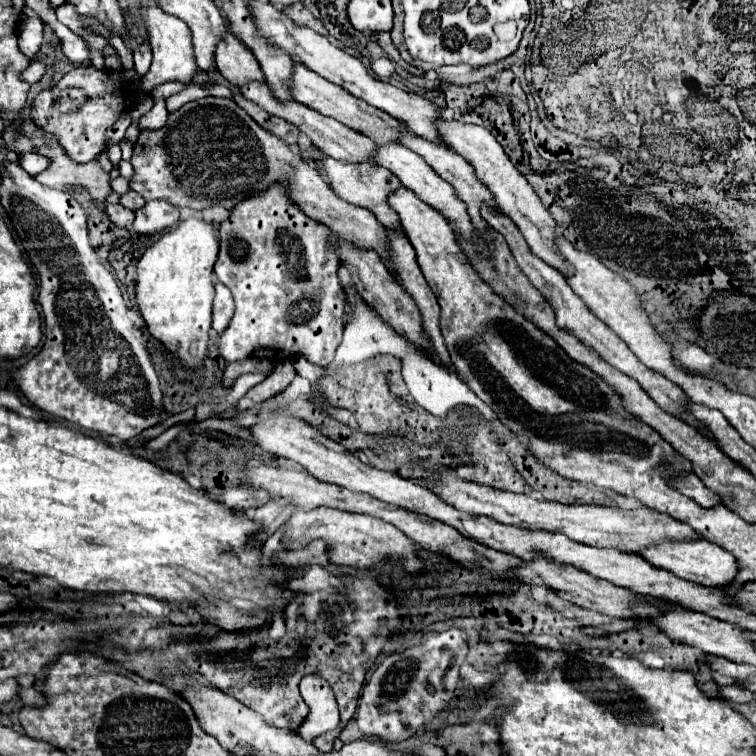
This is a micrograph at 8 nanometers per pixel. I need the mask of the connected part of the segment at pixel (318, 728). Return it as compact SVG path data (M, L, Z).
M318 674L304 676L300 680L300 694L310 708L304 724L298 730L302 734L302 738L306 736L308 740L314 740L316 736L324 734L340 724L340 714L338 714L338 704L334 692L322 676L318 676Z

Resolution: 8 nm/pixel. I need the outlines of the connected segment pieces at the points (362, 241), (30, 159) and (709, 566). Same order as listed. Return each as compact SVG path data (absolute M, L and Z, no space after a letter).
M202 98L184 104L180 110L170 114L168 124L164 128L154 132L142 132L138 136L130 162L134 166L130 188L146 200L168 200L176 208L204 210L210 206L222 206L230 210L246 196L260 194L274 182L286 182L290 186L292 200L310 218L320 220L346 242L356 244L356 248L372 248L380 256L380 260L384 260L384 228L376 220L376 216L366 208L348 204L342 198L338 198L312 164L292 154L292 150L280 138L260 128L232 98Z
M26 152L18 156L18 164L30 174L30 176L38 176L44 168L48 168L48 158L38 156L36 152Z
M694 540L694 542L662 542L658 546L652 546L648 550L642 550L640 556L644 556L650 564L664 568L684 580L702 584L702 586L712 586L712 588L724 588L732 584L732 580L738 574L738 562L736 558L720 548L718 544L712 544L708 540Z

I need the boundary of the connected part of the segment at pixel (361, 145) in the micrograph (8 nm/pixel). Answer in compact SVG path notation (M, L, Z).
M256 82L244 84L244 86L242 86L242 96L248 98L248 100L252 100L252 102L256 102L256 104L262 106L262 108L266 108L266 112L270 112L270 114L274 114L274 116L280 116L280 118L288 120L290 124L298 126L298 128L312 140L312 144L314 144L316 148L320 148L322 152L328 152L328 156L336 156L338 160L348 160L348 164L350 164L350 162L356 164L356 160L368 160L370 164L376 164L376 162L374 162L376 144L374 144L370 138L366 138L366 136L362 136L362 134L358 134L358 132L346 128L344 124L338 124L334 118L322 116L320 112L314 112L312 108L302 106L302 104L298 104L298 102L294 102L294 100L290 100L288 104L286 104L286 102L280 102L280 100L272 94L272 90L268 88L266 82L264 82L264 84L256 84Z

